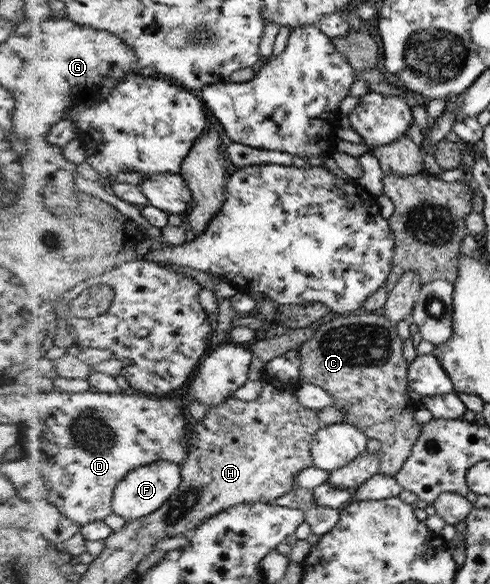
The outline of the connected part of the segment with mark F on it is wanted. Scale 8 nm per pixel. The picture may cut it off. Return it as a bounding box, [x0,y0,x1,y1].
[113,460,184,522]

